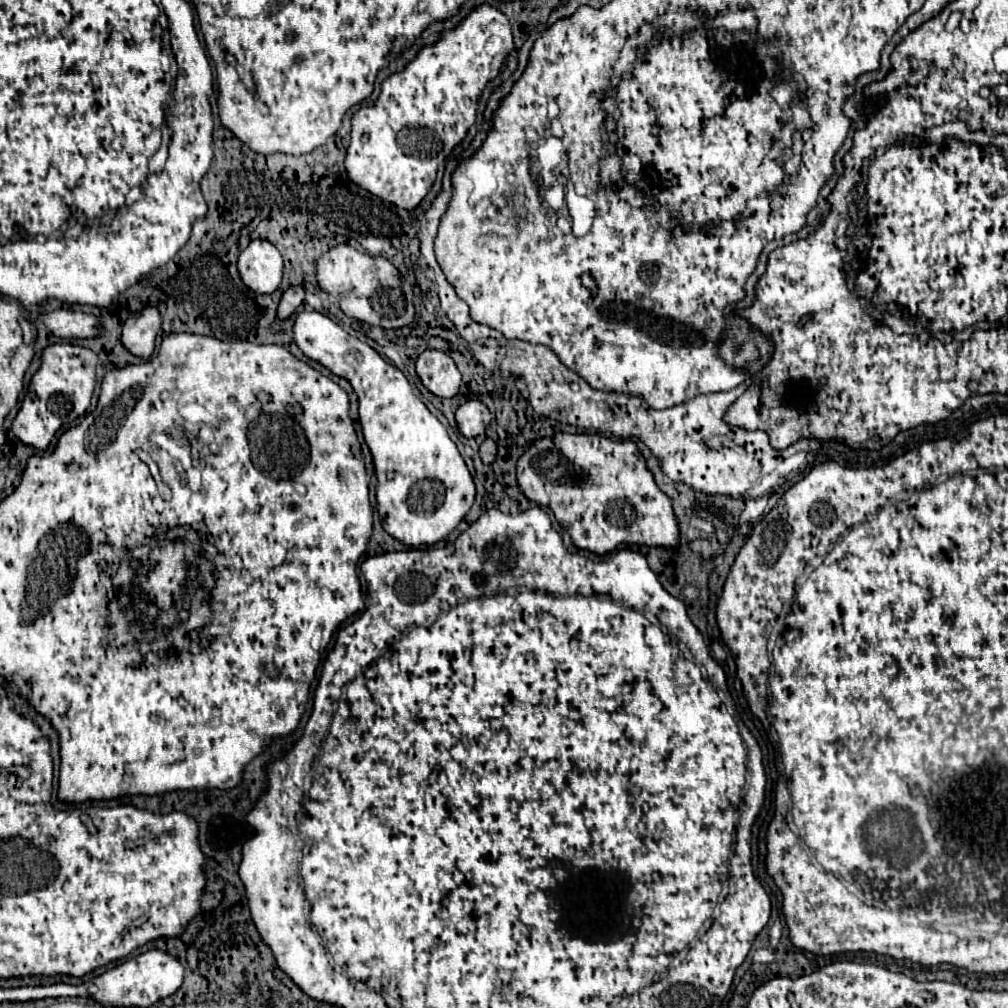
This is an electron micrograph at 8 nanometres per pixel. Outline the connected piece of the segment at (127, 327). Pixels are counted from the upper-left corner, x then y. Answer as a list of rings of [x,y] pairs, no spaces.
[[[146,307],[130,315],[122,329],[122,345],[136,357],[148,359],[154,351],[154,341],[160,331],[160,313],[154,307]]]

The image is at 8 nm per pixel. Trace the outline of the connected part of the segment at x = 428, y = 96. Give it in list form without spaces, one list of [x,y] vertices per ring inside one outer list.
[[[490,5],[478,7],[456,29],[446,31],[436,45],[424,47],[402,73],[396,73],[382,83],[380,97],[372,107],[362,107],[354,113],[352,141],[344,161],[350,179],[382,201],[390,201],[408,211],[416,209],[430,193],[438,165],[444,163],[452,149],[466,139],[468,129],[476,123],[478,99],[484,87],[502,73],[512,51],[514,43],[510,23],[504,13]]]

